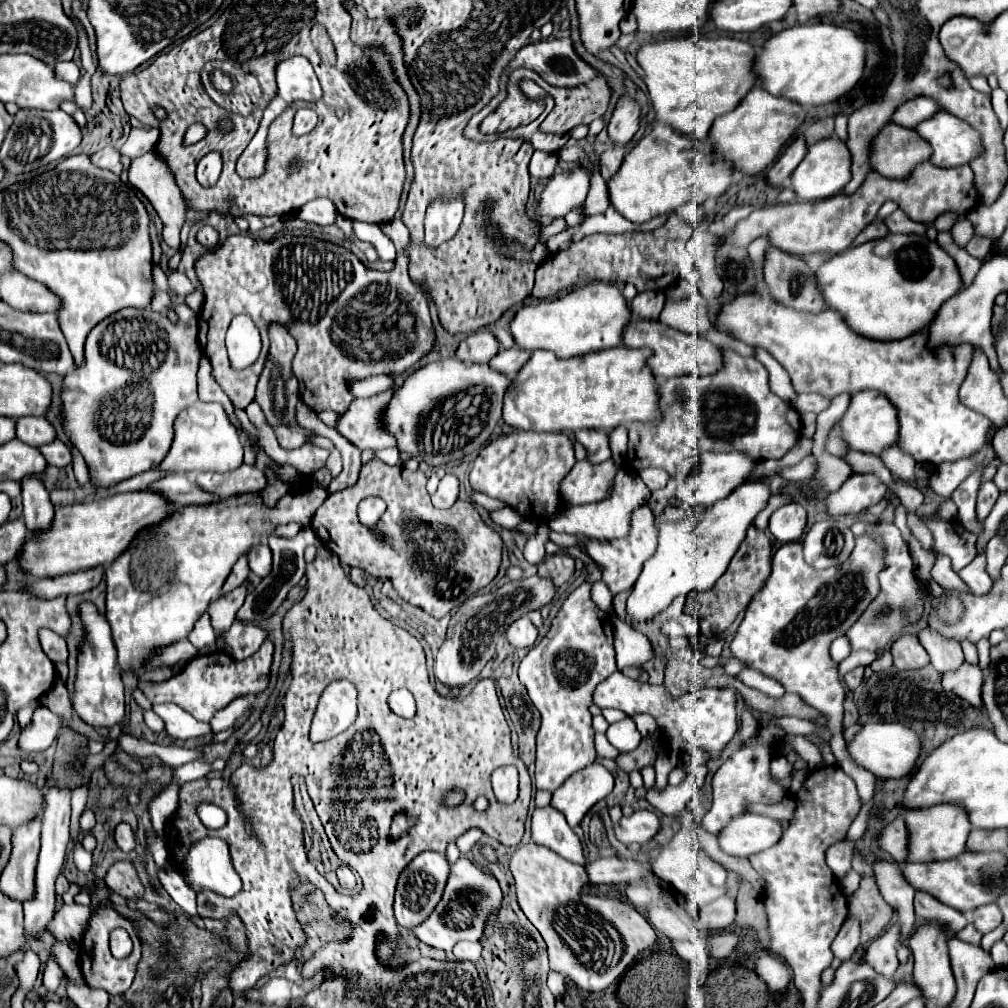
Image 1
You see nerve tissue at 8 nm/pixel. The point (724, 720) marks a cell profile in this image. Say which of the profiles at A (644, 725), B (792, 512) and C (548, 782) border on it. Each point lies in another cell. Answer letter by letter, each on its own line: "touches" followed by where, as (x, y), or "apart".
A: touches (650, 715)
B: apart
C: touches (599, 683)

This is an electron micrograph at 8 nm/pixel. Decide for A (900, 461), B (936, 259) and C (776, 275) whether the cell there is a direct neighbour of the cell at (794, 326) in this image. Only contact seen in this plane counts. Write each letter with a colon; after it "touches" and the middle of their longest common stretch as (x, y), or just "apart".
A: touches (906, 451)
B: touches (867, 335)
C: touches (791, 307)

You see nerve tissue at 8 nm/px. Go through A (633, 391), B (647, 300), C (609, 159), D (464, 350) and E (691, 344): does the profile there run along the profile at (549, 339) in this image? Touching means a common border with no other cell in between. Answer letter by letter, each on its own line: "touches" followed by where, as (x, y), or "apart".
A: touches (561, 358)
B: touches (629, 309)
C: apart
D: touches (493, 355)
E: touches (623, 331)

